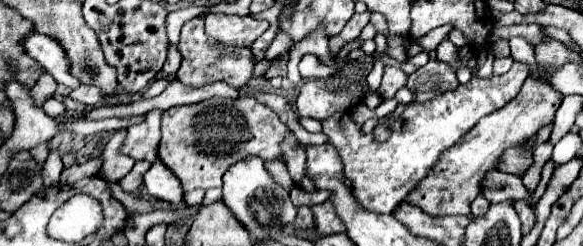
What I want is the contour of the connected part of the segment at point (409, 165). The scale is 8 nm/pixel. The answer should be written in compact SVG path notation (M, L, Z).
M515 61L505 75L493 75L489 79L471 77L469 83L459 85L455 91L447 91L425 103L411 103L403 115L391 123L391 137L383 143L373 141L371 133L363 135L349 113L325 119L323 133L341 155L345 177L353 181L351 189L357 201L369 211L391 213L439 161L439 155L473 129L481 117L507 105L519 93L525 79L527 65Z

